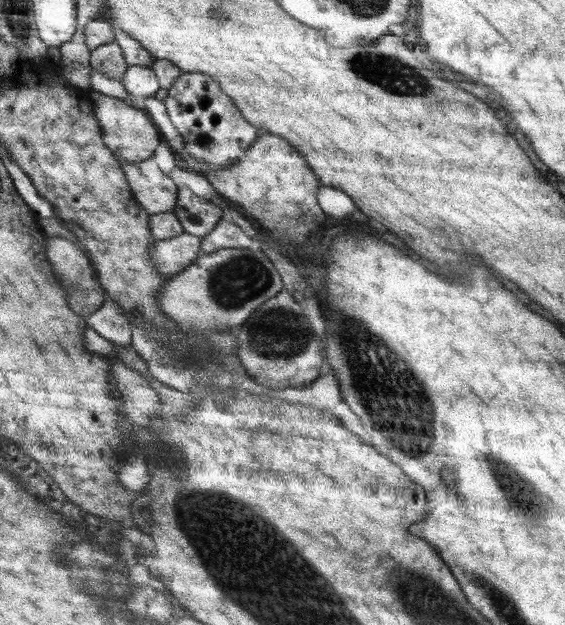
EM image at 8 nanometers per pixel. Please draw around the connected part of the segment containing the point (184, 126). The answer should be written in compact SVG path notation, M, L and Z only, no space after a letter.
M183 72L168 89L168 95L163 99L172 126L180 132L184 143L184 152L190 156L202 159L212 164L227 164L238 159L262 133L258 127L242 117L242 113L232 102L231 97L221 92L219 85L208 74L201 72Z

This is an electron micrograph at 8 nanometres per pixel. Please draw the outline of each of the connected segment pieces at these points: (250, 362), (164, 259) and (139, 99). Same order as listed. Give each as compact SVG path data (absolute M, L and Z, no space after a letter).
M284 288L258 306L235 336L238 338L237 357L242 366L258 384L270 388L271 394L280 389L304 387L320 375L325 361L322 337L314 334L310 320Z
M184 232L170 239L156 240L148 249L150 262L158 274L180 273L200 254L200 241L202 237Z
M129 66L120 82L133 107L142 110L146 109L146 102L150 96L154 97L159 90L157 76L150 66Z

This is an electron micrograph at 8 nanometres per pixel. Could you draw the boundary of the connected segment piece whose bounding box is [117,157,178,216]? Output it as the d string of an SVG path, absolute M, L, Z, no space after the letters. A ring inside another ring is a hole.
M118 157L117 160L134 198L149 216L169 211L172 213L178 199L178 186L172 178L164 174L151 158L126 161Z

